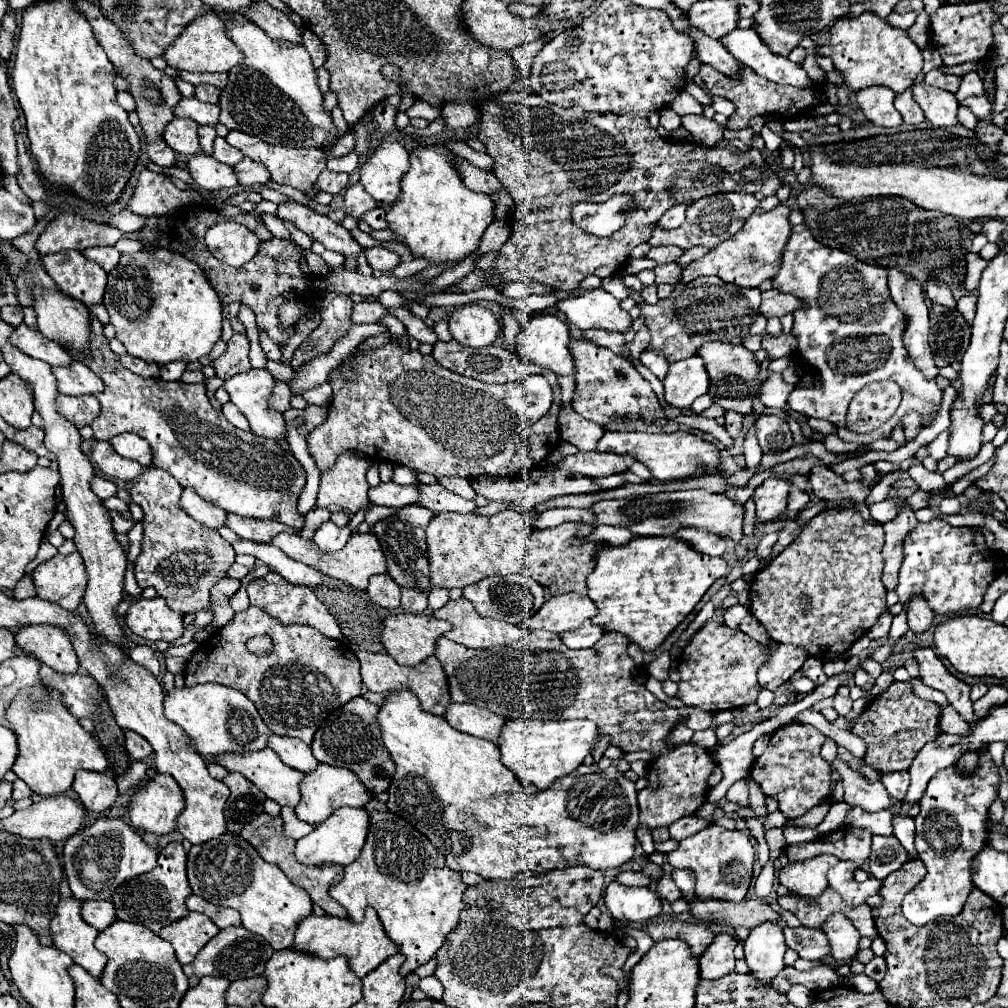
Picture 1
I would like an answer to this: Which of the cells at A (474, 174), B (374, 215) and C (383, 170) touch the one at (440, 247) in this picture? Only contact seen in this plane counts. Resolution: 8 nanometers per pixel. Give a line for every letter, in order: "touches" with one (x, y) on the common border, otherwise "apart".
A: touches (465, 183)
B: touches (387, 220)
C: touches (402, 178)

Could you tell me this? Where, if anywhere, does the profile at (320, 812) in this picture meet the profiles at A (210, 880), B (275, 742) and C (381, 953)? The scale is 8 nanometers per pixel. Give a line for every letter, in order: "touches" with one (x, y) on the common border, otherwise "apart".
A: apart
B: touches (314, 770)
C: apart

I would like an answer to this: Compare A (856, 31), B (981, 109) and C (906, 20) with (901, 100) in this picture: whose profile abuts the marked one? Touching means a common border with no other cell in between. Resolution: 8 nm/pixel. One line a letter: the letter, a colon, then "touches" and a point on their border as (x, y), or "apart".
A: touches (904, 90)
B: apart
C: apart

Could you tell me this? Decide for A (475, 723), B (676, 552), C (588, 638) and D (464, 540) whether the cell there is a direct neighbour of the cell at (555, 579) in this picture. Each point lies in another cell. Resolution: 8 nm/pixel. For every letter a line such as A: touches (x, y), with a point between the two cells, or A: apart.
A: apart
B: touches (592, 570)
C: apart
D: touches (526, 554)

